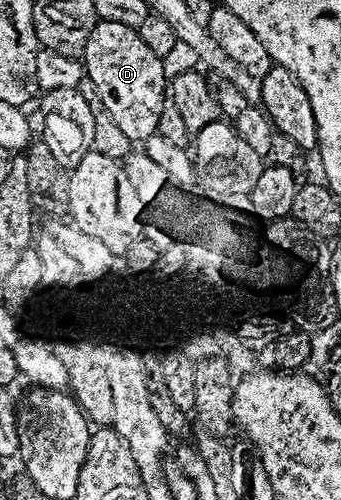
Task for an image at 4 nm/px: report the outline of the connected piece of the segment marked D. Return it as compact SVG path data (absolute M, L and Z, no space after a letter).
M100 20L92 28L92 36L88 36L85 77L96 84L104 108L112 112L112 120L120 124L124 136L131 140L145 140L158 133L162 101L168 94L168 74L162 71L162 66L163 59L155 56L133 26Z

